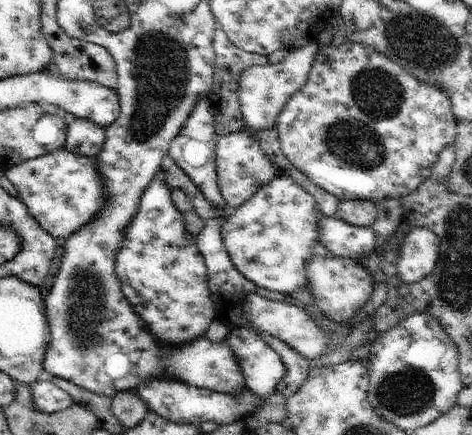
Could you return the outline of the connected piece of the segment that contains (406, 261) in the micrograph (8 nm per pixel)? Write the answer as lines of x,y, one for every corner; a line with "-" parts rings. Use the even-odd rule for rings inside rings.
412,227
400,243
396,265
398,278
406,284
416,284
426,278
440,258
439,238
426,227

